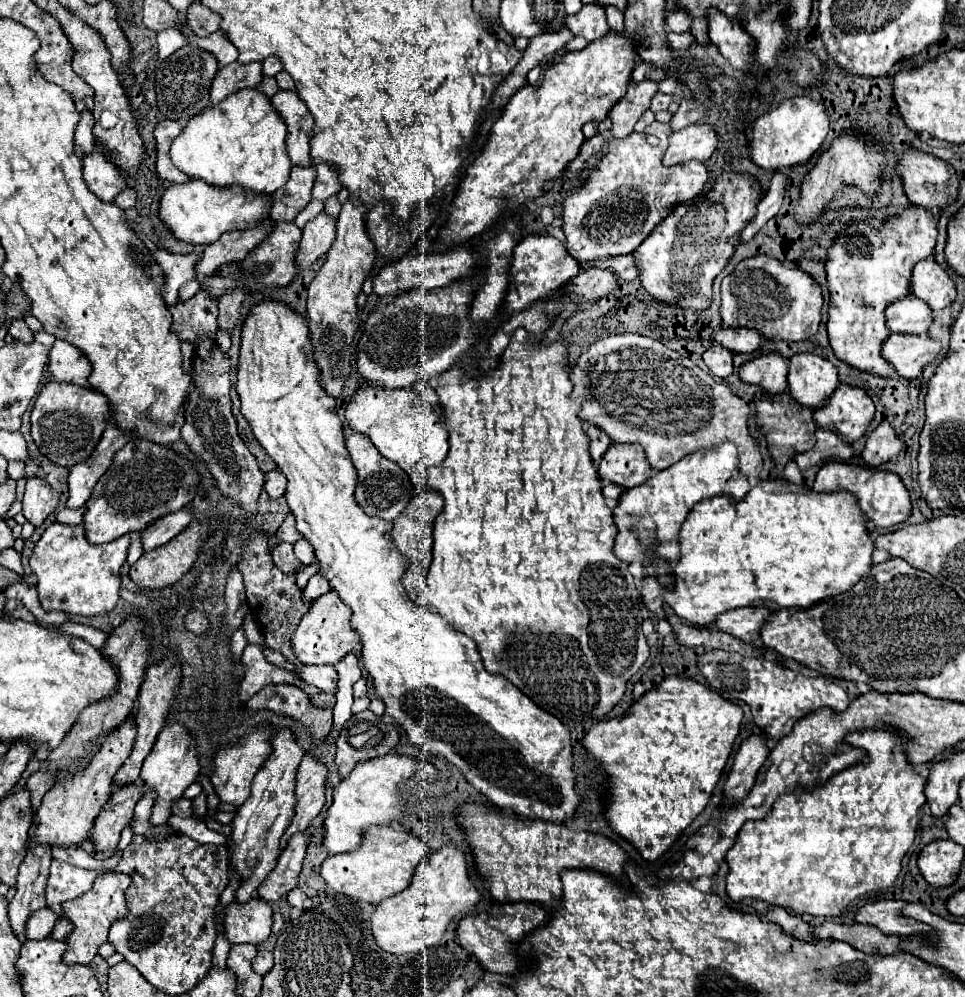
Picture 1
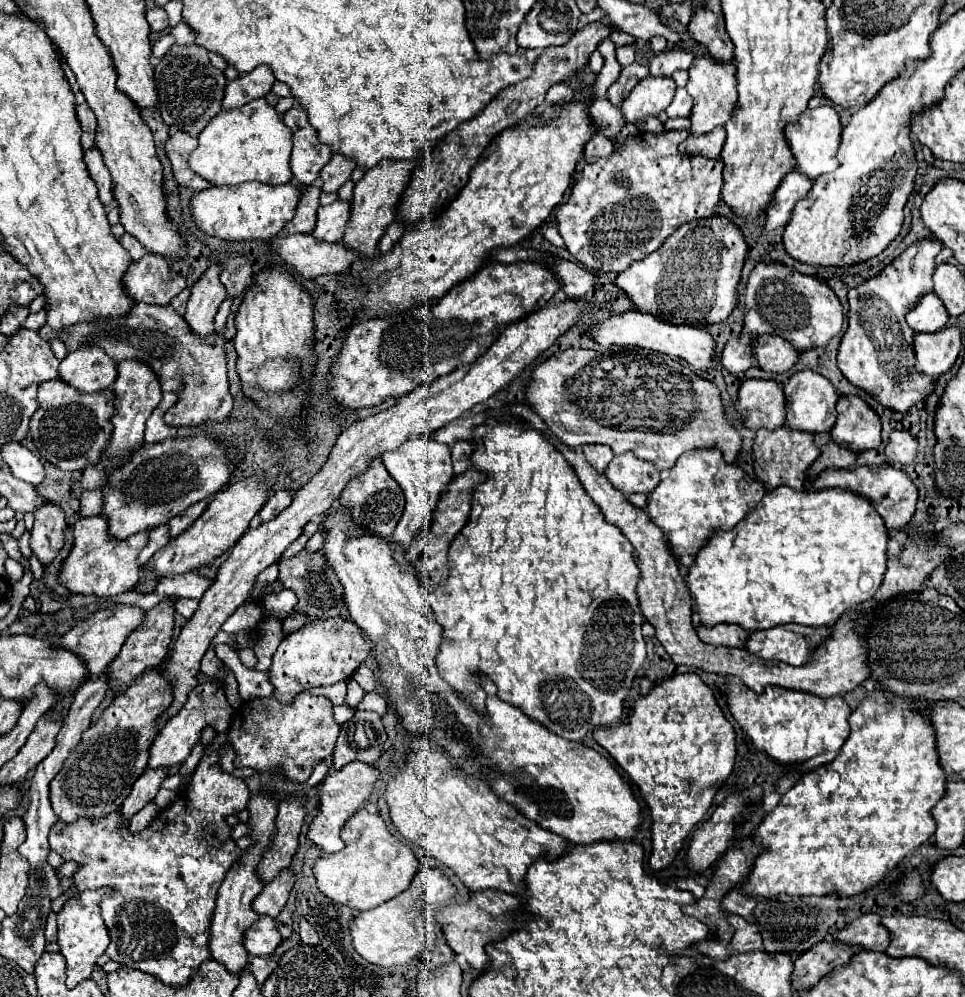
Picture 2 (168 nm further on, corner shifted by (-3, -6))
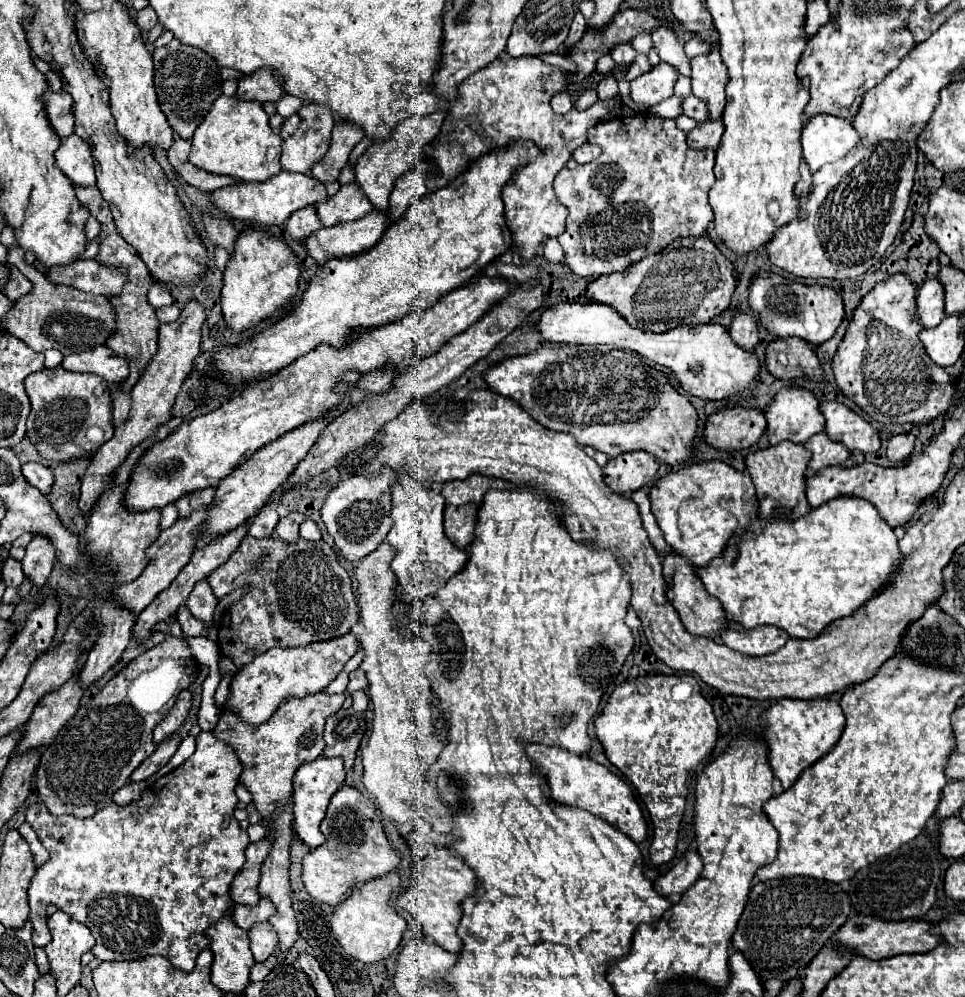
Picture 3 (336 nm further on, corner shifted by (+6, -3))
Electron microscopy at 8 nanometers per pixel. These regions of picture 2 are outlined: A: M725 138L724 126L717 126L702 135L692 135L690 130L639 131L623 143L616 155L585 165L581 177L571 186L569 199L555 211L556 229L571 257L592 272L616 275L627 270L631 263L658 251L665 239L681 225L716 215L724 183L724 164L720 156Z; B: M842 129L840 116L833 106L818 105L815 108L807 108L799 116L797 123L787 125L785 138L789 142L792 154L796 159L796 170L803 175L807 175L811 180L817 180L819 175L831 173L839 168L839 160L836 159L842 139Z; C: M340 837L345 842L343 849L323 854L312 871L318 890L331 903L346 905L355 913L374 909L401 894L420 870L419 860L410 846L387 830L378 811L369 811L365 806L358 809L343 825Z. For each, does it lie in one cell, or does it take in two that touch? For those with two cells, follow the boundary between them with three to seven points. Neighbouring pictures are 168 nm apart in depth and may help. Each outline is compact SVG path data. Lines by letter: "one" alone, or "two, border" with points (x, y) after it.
A: two, border (689, 133), (677, 147), (681, 152), (719, 158)
B: one
C: one

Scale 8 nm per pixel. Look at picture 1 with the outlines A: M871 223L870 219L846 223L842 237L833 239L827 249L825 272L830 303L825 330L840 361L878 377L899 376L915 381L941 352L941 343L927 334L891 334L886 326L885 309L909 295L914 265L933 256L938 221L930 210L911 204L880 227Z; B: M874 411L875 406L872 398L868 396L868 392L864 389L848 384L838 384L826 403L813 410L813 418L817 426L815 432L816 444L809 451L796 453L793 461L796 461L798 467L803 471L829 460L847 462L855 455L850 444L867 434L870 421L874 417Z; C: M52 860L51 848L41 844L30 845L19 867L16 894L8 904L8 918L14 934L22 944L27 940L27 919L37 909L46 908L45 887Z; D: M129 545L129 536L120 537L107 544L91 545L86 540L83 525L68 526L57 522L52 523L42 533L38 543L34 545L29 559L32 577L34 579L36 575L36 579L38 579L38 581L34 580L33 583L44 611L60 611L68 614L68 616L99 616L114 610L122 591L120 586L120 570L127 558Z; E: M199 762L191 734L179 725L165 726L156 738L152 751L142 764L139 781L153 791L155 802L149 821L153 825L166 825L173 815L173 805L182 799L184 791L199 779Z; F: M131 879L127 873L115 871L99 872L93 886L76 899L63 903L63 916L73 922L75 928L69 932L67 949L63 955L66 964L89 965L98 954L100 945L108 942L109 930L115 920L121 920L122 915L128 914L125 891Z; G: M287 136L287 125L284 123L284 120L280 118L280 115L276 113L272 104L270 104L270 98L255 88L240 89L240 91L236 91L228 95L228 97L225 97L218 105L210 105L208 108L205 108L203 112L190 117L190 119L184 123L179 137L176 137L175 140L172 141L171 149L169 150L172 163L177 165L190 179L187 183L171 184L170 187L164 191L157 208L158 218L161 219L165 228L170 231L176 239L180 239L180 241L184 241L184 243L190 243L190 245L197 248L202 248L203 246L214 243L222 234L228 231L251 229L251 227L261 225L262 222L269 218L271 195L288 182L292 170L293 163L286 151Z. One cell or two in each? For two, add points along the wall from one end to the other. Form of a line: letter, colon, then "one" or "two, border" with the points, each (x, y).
A: two, border (890, 333), (881, 344), (880, 355), (897, 375)
B: two, border (817, 426), (826, 425), (849, 444)
C: one
D: one
E: one
F: one
G: two, border (190, 178), (201, 178), (215, 187), (238, 187), (244, 191), (270, 196)

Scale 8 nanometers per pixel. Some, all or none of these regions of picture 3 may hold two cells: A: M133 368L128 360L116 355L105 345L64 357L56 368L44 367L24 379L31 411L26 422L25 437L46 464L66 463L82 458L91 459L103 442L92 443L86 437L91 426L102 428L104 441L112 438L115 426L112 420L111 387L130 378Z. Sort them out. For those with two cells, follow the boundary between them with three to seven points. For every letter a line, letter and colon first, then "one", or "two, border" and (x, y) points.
A: two, border (61, 364), (69, 371), (95, 374), (112, 385)

